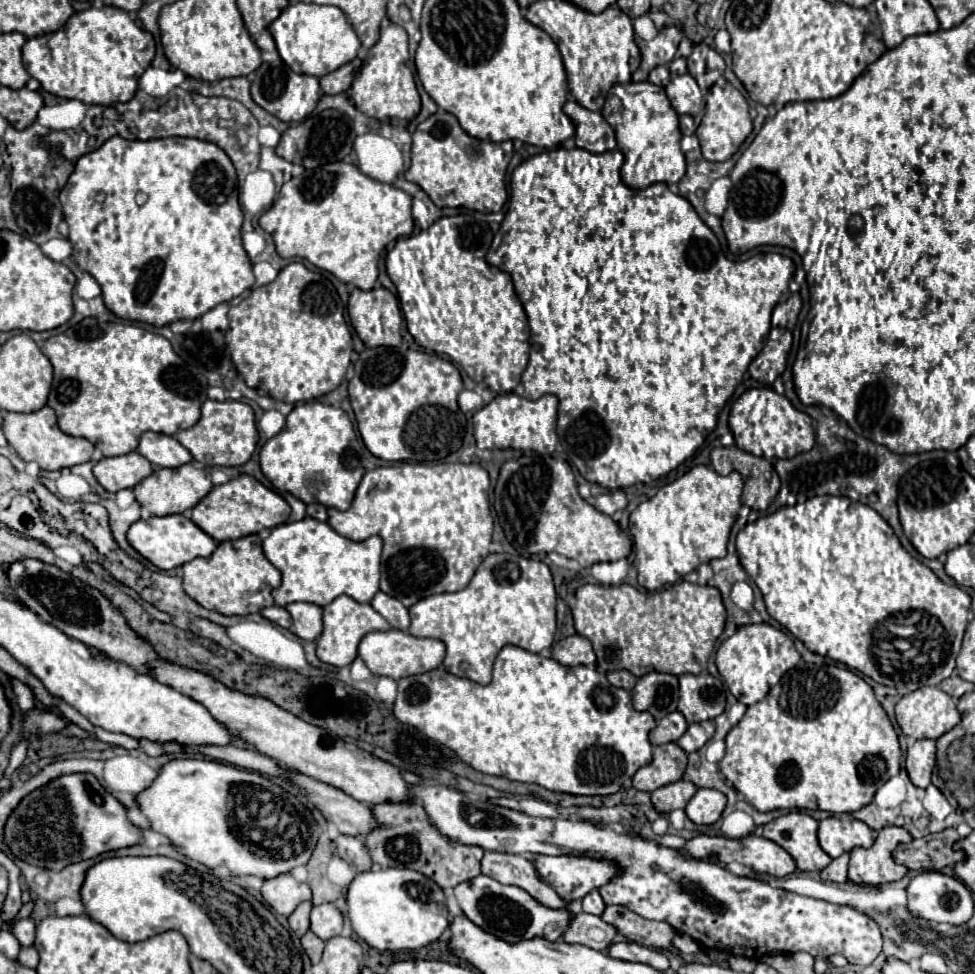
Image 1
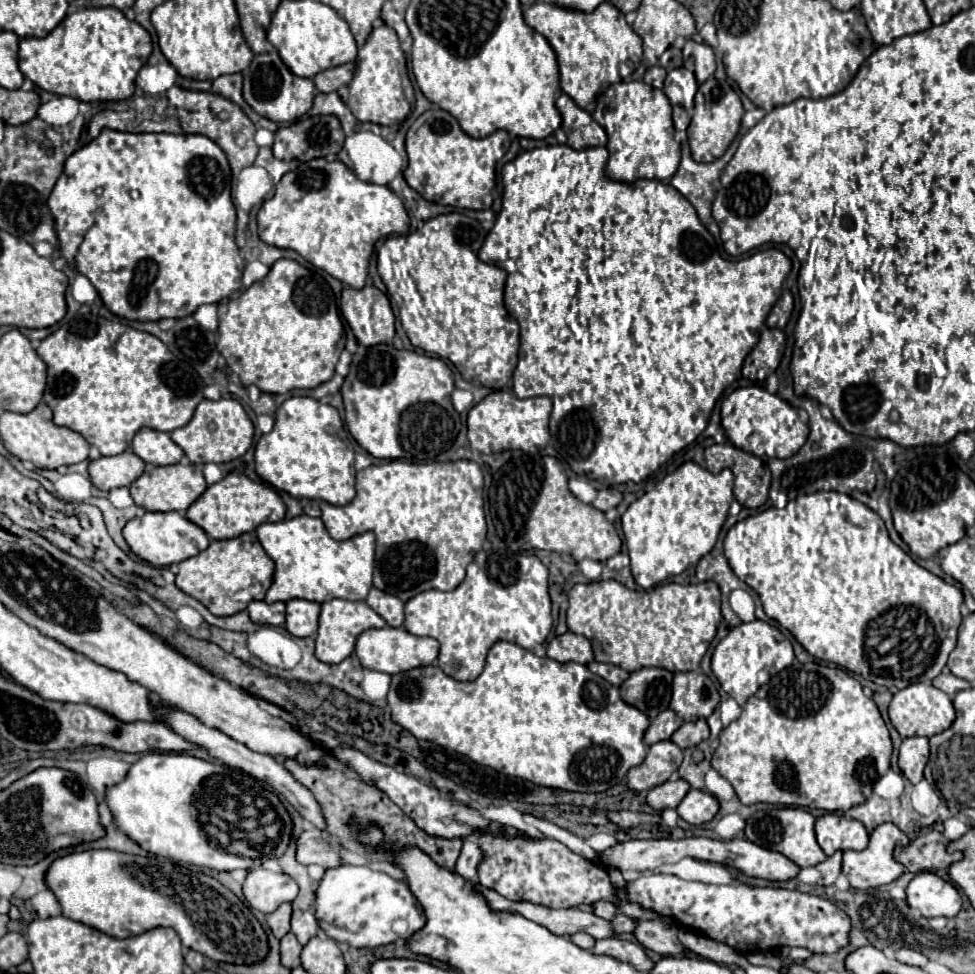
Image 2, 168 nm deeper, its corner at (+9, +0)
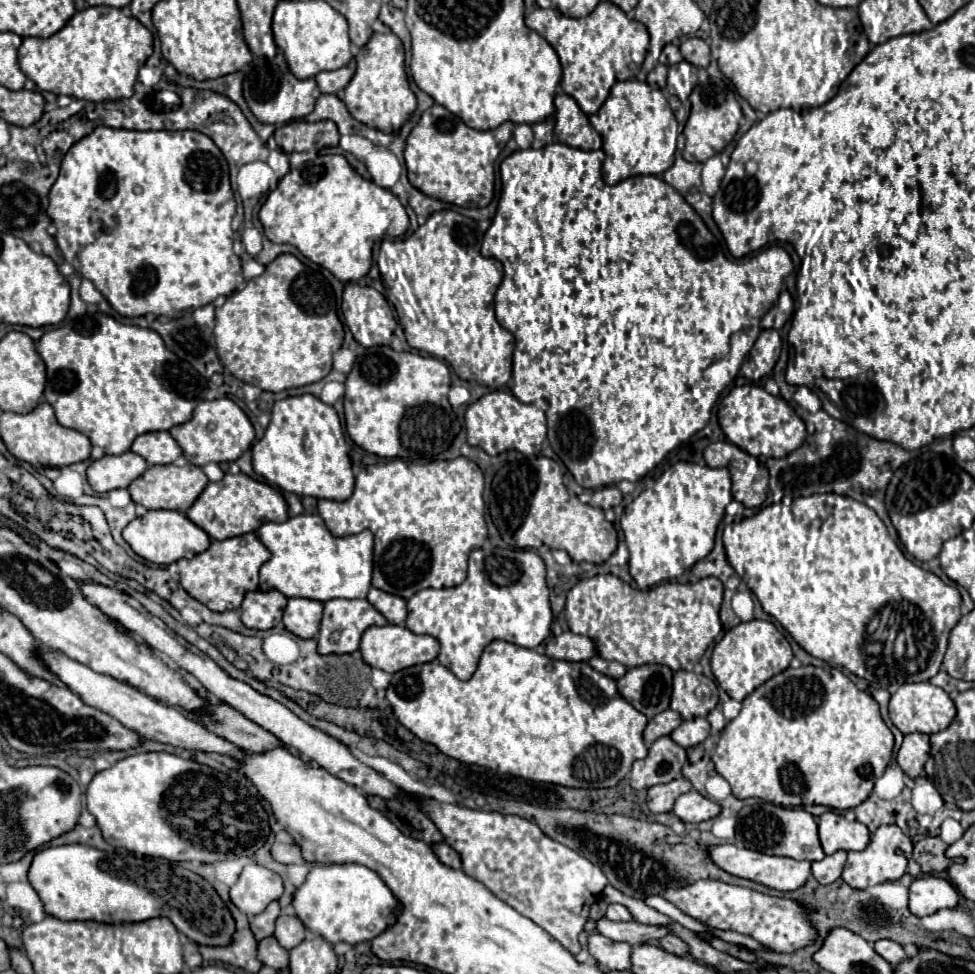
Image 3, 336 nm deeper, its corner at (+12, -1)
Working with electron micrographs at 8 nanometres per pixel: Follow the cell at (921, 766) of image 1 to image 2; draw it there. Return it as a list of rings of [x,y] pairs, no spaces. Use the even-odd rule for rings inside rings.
[[[923,736],[905,738],[899,748],[899,768],[911,784],[923,780],[923,768],[929,760],[929,740]]]

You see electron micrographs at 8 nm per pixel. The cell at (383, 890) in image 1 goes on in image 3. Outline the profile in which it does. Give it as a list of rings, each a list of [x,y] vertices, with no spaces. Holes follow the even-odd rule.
[[[356,863],[342,865],[314,865],[306,877],[306,883],[298,887],[294,895],[294,909],[300,921],[330,943],[362,943],[372,941],[396,923],[398,899],[386,887],[386,883],[368,867]]]

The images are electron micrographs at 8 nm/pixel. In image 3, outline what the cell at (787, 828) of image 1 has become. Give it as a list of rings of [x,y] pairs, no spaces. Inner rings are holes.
[[[760,801],[756,805],[746,805],[738,813],[738,825],[736,825],[736,841],[738,845],[768,853],[768,855],[780,855],[780,857],[792,857],[792,859],[804,859],[804,861],[820,861],[824,859],[824,851],[818,839],[818,825],[816,819],[804,811],[804,809],[786,809],[778,807],[766,801]]]

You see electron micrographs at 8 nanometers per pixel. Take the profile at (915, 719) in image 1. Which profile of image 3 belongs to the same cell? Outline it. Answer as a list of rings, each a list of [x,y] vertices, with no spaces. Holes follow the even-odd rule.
[[[928,681],[900,685],[898,691],[890,697],[888,711],[890,711],[892,723],[904,735],[908,735],[908,733],[926,733],[926,735],[932,735],[932,733],[944,731],[952,723],[952,719],[956,717],[956,709],[954,709],[954,703],[948,697],[948,693],[944,689],[928,683]]]

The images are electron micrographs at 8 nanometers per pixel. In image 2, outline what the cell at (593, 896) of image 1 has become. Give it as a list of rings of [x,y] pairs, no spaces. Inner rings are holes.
[[[597,902],[597,904],[593,904],[593,908],[595,908],[595,914],[599,914],[601,918],[607,918],[607,920],[613,920],[615,918],[615,914],[617,914],[617,906],[615,904],[611,904],[611,902]]]

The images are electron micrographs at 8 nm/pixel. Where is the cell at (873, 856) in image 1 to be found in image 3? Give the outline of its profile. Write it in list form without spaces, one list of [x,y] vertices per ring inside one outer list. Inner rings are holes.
[[[880,825],[872,833],[872,839],[864,851],[850,851],[848,853],[848,861],[844,865],[842,879],[854,889],[866,889],[872,885],[880,885],[884,881],[900,879],[900,875],[906,873],[906,863],[908,863],[906,857],[902,855],[900,847],[912,847],[910,837],[904,835],[900,831],[900,827],[896,827],[896,825]]]

